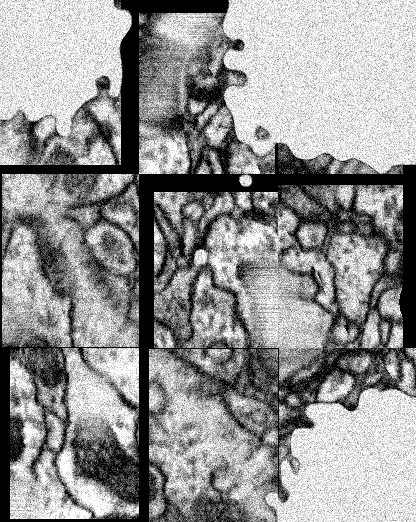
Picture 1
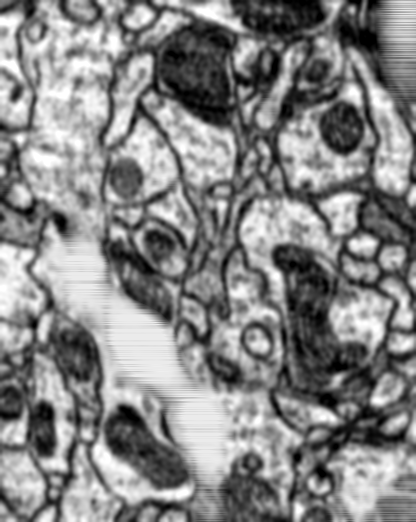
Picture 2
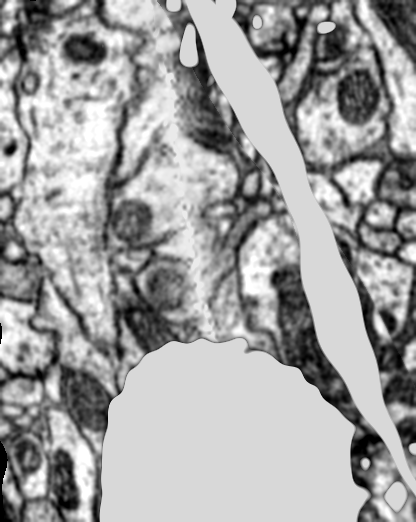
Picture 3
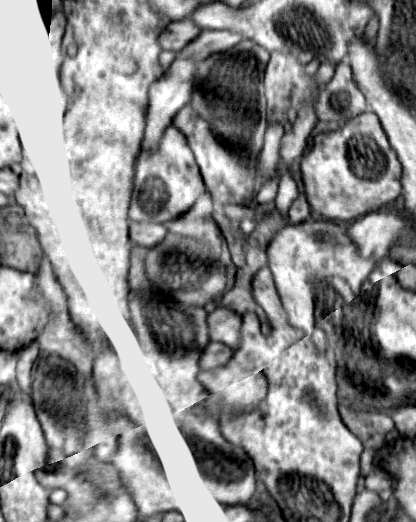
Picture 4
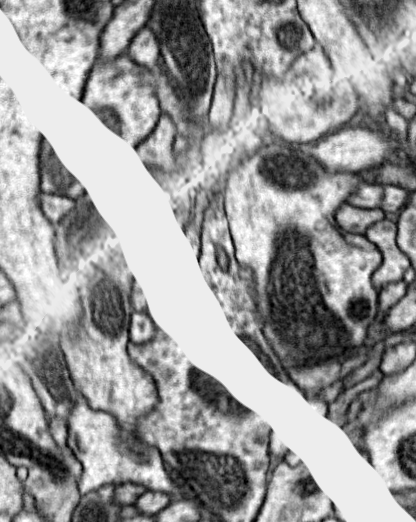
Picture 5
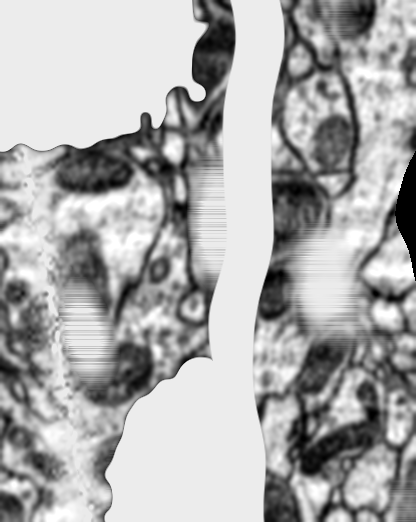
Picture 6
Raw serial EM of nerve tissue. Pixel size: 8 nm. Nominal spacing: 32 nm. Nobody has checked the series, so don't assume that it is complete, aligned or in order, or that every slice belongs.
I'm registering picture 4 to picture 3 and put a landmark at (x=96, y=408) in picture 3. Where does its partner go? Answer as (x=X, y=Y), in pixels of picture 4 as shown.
(x=61, y=393)

